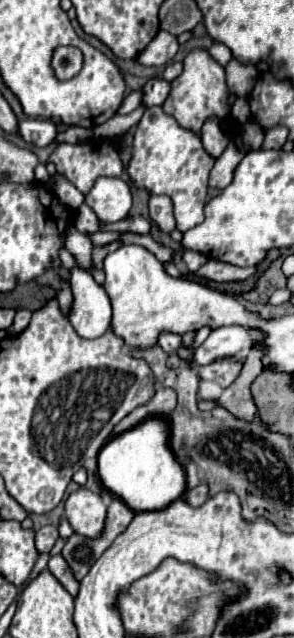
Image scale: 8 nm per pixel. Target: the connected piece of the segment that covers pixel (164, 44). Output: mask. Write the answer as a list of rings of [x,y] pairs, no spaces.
[[[159,30],[159,34],[151,40],[151,44],[139,54],[139,62],[143,66],[165,66],[173,60],[173,56],[179,50],[179,42],[173,34],[167,34],[165,30]]]

